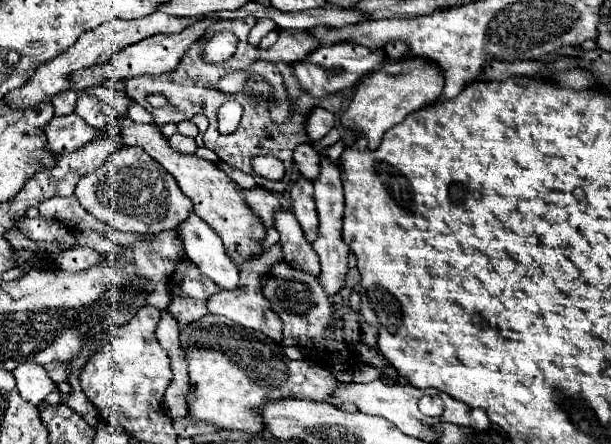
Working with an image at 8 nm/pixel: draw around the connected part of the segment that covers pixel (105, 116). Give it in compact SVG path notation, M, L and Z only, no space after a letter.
M86 93L78 97L76 113L78 113L90 127L96 127L96 129L106 129L106 125L112 123L112 121L118 117L118 113L116 113L110 105L102 103L98 97L86 95Z

